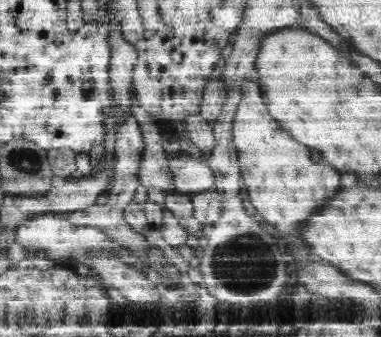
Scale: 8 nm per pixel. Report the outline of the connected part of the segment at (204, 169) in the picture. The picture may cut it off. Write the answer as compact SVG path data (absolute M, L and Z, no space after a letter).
M178 154L171 156L171 168L175 172L177 191L181 193L205 193L215 190L215 178L205 157Z

